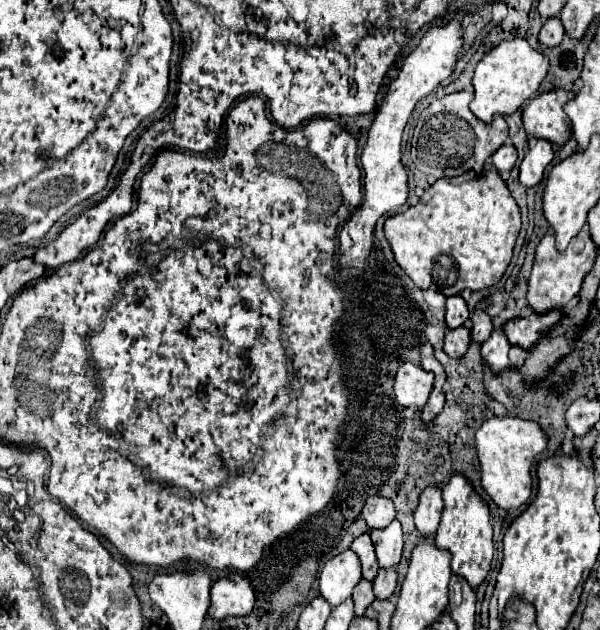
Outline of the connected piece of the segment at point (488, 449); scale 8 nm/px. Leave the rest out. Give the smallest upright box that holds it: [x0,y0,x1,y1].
[476,414,548,508]

